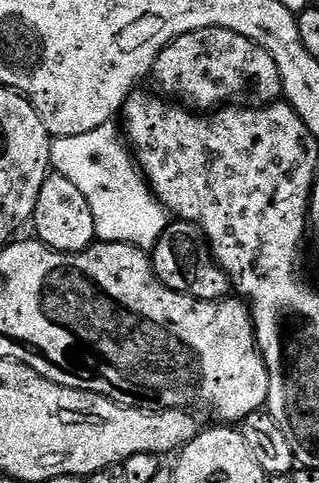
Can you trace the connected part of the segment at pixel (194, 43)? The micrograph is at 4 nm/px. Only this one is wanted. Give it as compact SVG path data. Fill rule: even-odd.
M197 29L188 35L180 35L171 45L165 45L154 61L152 81L159 85L157 88L163 94L185 103L194 111L217 110L245 98L242 97L245 93L255 97L258 103L273 103L282 97L280 71L272 55L268 55L264 47L252 43L252 39L244 39L244 35L236 35L236 31L227 29Z

